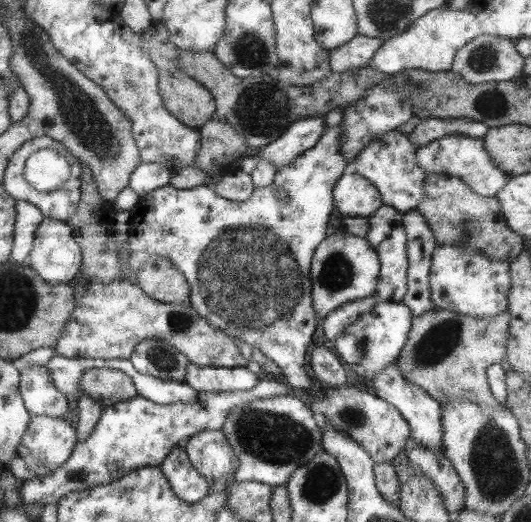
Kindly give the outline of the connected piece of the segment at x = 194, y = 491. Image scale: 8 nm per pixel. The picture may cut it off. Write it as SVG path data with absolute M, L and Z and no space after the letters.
M175 447L159 466L178 499L194 504L206 497L211 484L194 469L185 450Z

